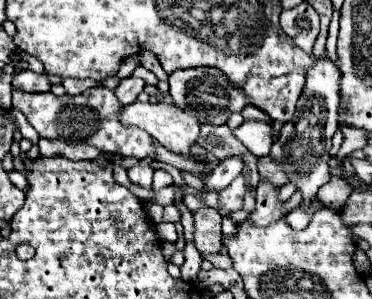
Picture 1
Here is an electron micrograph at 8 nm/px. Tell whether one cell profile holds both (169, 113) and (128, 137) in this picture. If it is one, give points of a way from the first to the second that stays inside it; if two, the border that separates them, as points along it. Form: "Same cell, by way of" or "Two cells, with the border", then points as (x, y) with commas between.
Two cells, with the border (123, 106), (122, 112), (119, 116), (119, 122), (128, 127), (137, 127), (141, 130), (147, 131), (154, 139)

